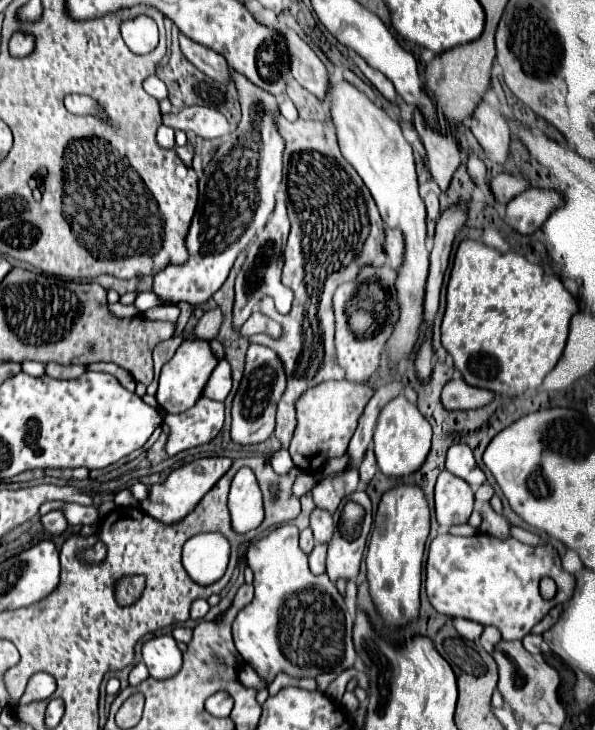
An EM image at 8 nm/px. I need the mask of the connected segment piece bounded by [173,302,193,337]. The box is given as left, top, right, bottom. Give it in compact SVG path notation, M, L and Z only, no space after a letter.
M185 302L178 303L176 306L180 309L180 316L173 337L178 336L184 331L193 309L191 305Z

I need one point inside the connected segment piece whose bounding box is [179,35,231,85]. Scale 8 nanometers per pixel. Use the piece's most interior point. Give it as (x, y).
(205, 60)

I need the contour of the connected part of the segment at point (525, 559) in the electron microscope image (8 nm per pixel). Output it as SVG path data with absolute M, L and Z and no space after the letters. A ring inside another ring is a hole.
M441 533L429 545L425 589L431 605L439 613L465 617L485 627L493 625L505 641L515 641L529 635L555 605L573 597L575 575L561 567L561 559L549 543L533 547L515 537L497 539L487 533L455 537ZM543 577L551 577L557 583L557 595L551 601L545 601L539 593L539 581Z

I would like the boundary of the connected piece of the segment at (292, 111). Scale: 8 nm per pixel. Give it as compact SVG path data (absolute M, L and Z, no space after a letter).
M283 95L283 99L279 101L279 113L287 119L287 121L295 121L297 119L297 109L291 103L291 99L287 95Z

